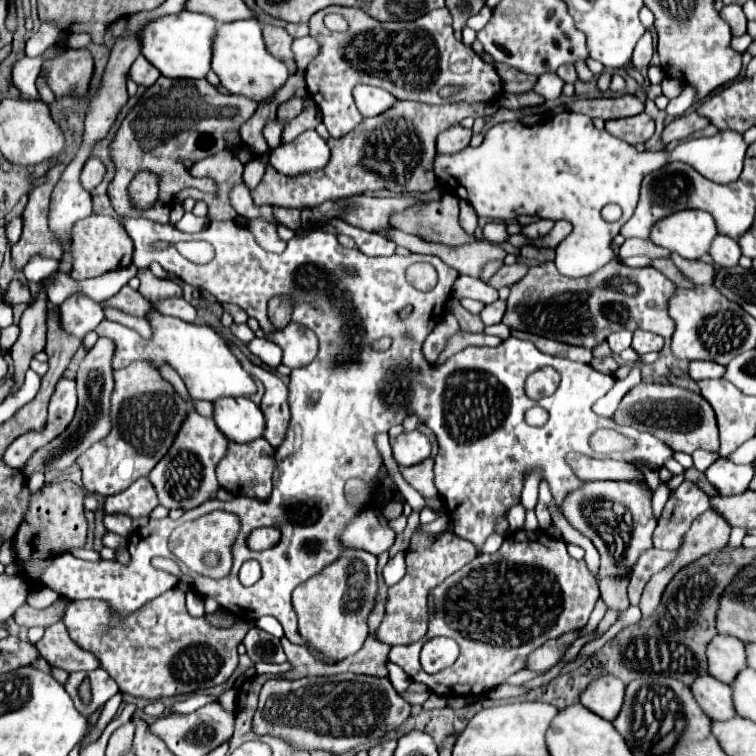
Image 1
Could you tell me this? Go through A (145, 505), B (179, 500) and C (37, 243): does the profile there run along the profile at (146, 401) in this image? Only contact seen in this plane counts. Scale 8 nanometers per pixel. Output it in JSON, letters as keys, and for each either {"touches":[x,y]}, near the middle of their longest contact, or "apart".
{"A":{"touches":[127,487]},"B":{"touches":[172,443]},"C":"apart"}

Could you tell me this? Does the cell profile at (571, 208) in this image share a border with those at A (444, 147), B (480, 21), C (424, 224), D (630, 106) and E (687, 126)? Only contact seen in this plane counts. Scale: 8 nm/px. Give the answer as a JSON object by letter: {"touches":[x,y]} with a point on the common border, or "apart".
{"A":{"touches":[453,153]},"B":"apart","C":{"touches":[452,192]},"D":{"touches":[580,113]},"E":{"touches":[687,138]}}

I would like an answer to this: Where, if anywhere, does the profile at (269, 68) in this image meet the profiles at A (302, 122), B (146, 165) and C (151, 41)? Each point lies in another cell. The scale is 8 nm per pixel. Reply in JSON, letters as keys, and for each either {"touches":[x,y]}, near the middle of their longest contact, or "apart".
{"A":"apart","B":{"touches":[240,95]},"C":{"touches":[212,46]}}

